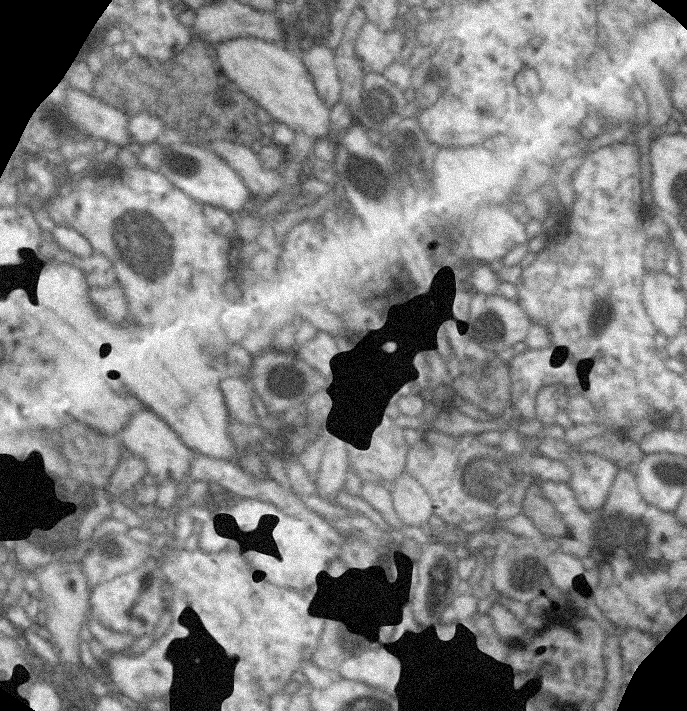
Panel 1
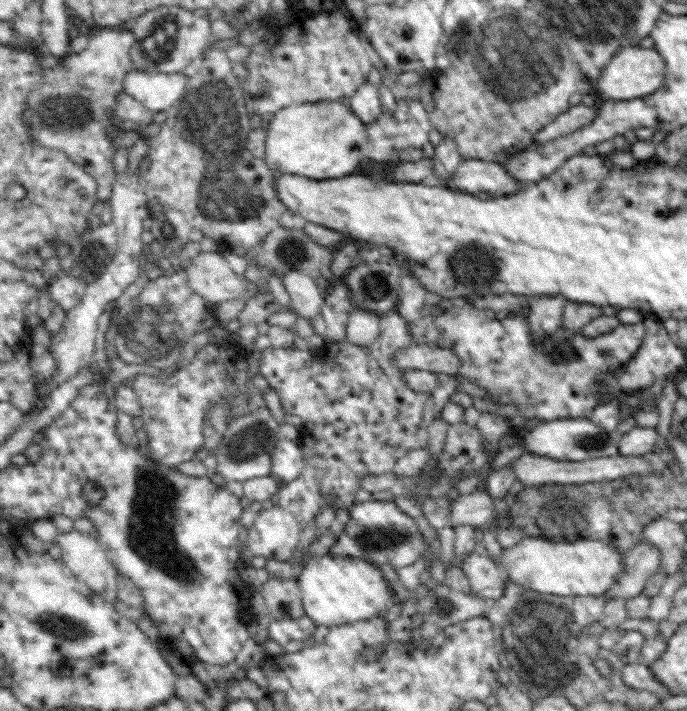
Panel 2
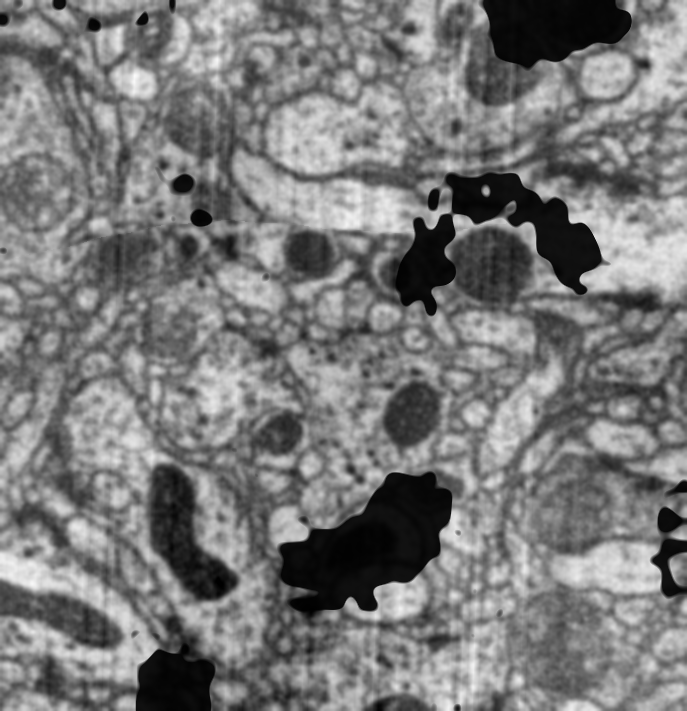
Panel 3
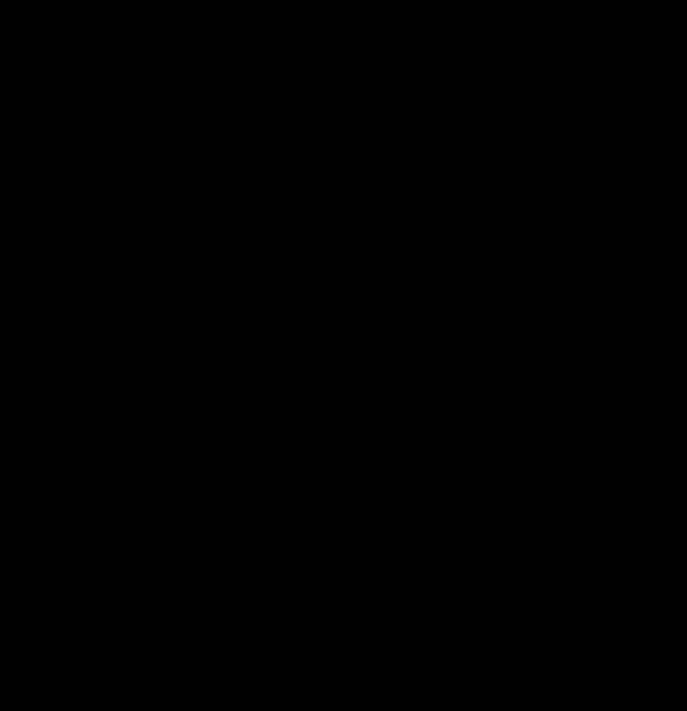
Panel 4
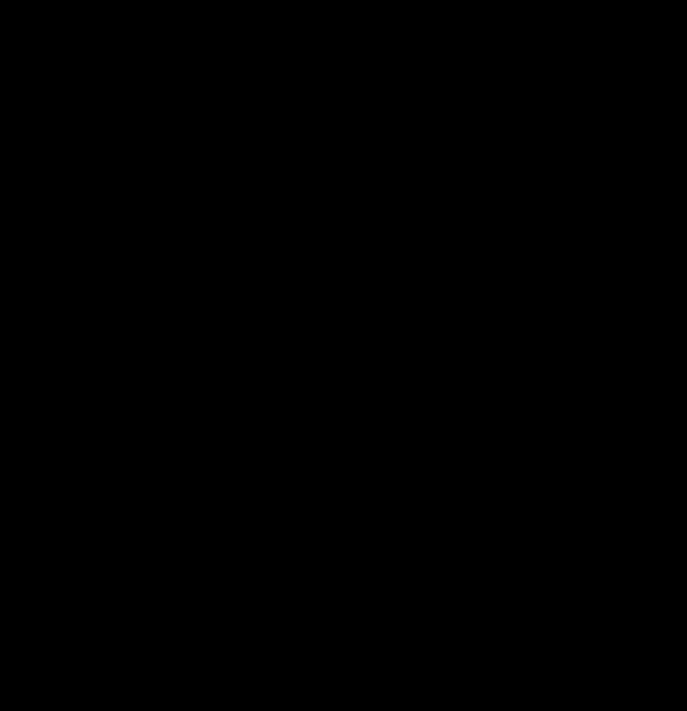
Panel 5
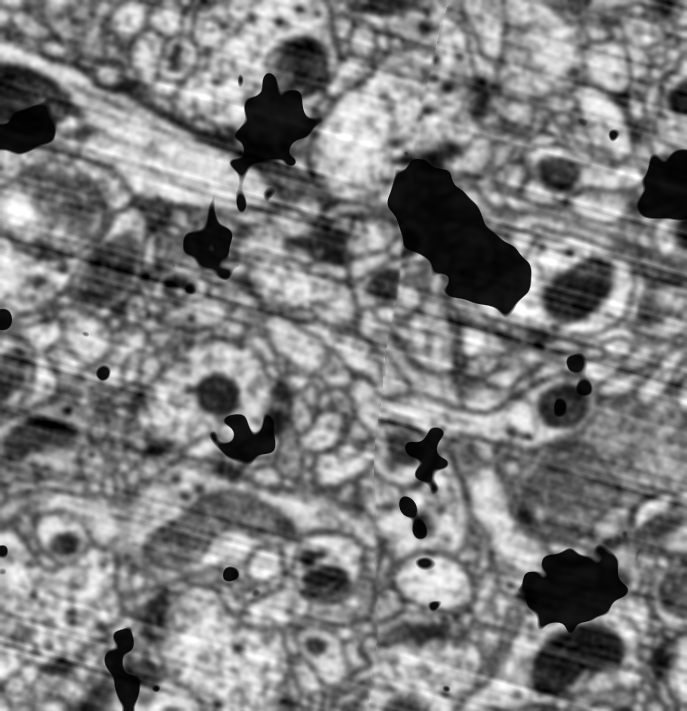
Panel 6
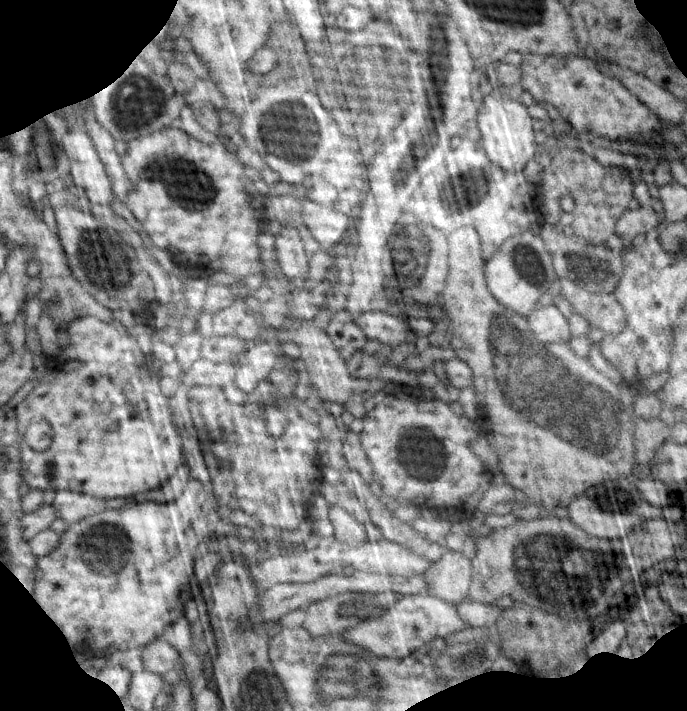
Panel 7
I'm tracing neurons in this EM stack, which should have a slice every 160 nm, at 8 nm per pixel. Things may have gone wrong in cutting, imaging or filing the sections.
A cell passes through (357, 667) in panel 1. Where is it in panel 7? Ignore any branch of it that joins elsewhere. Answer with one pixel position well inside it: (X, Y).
(144, 684)

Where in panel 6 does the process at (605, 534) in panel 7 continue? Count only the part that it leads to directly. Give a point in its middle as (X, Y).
(61, 537)

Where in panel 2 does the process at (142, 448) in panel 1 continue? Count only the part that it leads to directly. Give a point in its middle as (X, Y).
(472, 176)

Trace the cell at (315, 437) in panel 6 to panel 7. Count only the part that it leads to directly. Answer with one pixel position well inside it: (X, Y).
(389, 331)

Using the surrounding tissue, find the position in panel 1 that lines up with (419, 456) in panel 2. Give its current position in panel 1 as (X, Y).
(313, 237)

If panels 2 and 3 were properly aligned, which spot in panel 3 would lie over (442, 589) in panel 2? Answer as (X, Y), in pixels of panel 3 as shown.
(458, 587)

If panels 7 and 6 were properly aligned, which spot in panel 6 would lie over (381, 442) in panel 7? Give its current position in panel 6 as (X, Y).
(247, 364)

